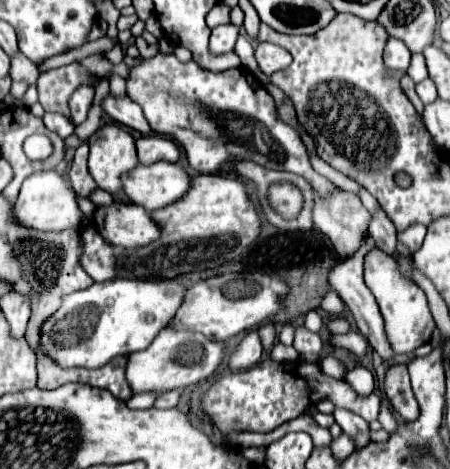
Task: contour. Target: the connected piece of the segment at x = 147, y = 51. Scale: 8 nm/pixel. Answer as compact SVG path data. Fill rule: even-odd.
M141 36L136 38L135 44L140 52L140 56L144 58L151 58L158 53L158 45L149 45Z

